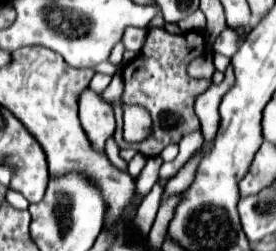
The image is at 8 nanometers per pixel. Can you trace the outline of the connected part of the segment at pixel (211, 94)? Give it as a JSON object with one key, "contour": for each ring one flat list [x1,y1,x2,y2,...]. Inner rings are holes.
{"contour":[[231,66,227,68,225,72,225,80,217,86,217,84,211,84,197,100,195,100,195,114,201,122,201,132,203,132,203,138,205,138,205,146,203,146,203,154,211,148,211,142,217,134,217,128,219,128,219,102,221,98,225,96,225,92,233,86,233,72,231,72]]}

